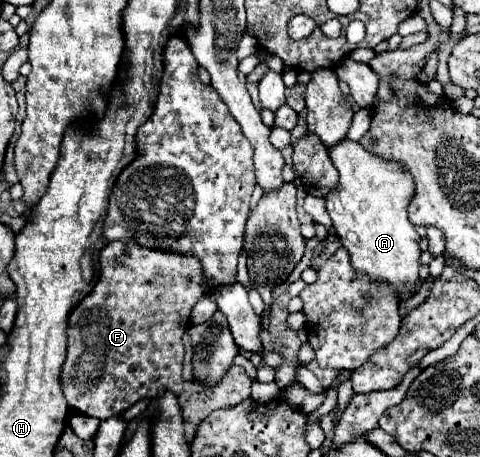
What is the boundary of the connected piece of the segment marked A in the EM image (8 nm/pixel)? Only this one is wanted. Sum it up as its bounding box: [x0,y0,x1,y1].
[326,140,420,302]

